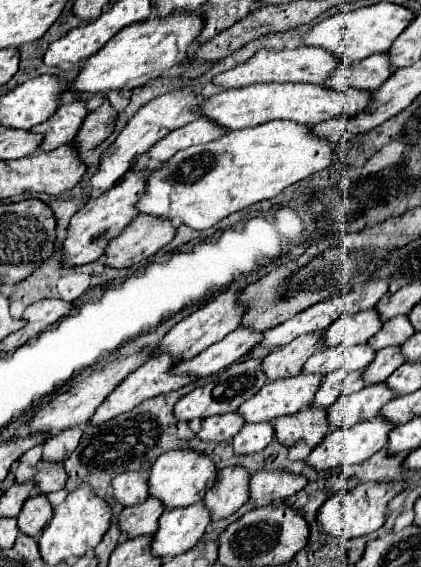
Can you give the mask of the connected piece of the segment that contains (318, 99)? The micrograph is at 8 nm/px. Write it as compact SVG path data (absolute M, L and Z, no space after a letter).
M250 84L234 90L220 92L216 96L210 96L202 104L202 114L218 122L220 126L228 130L240 130L246 126L258 126L262 122L270 120L294 120L302 124L318 124L336 116L354 116L364 110L366 104L370 104L372 90L366 94L366 90L326 90L322 84Z

